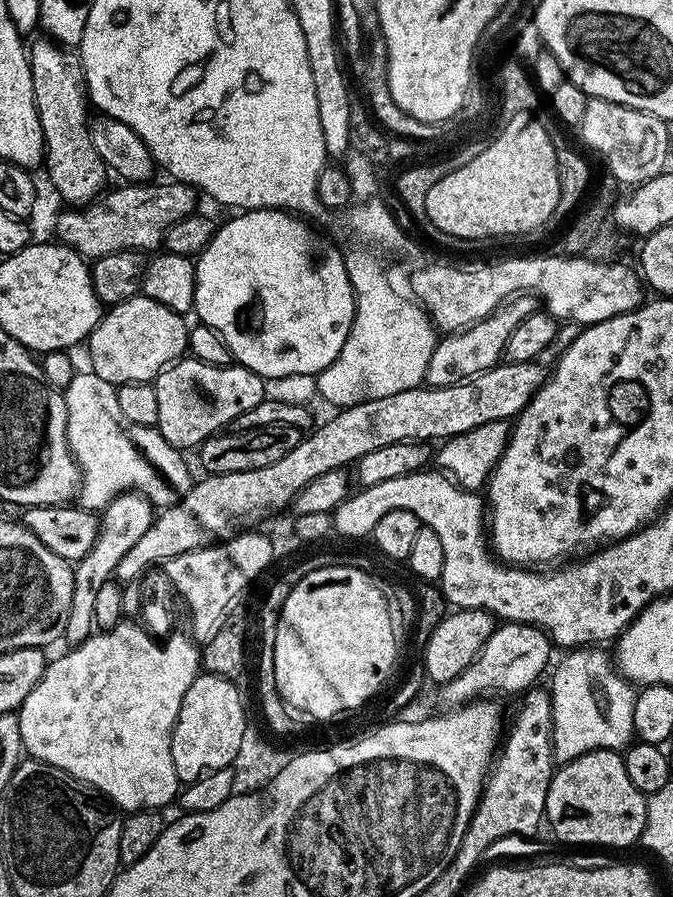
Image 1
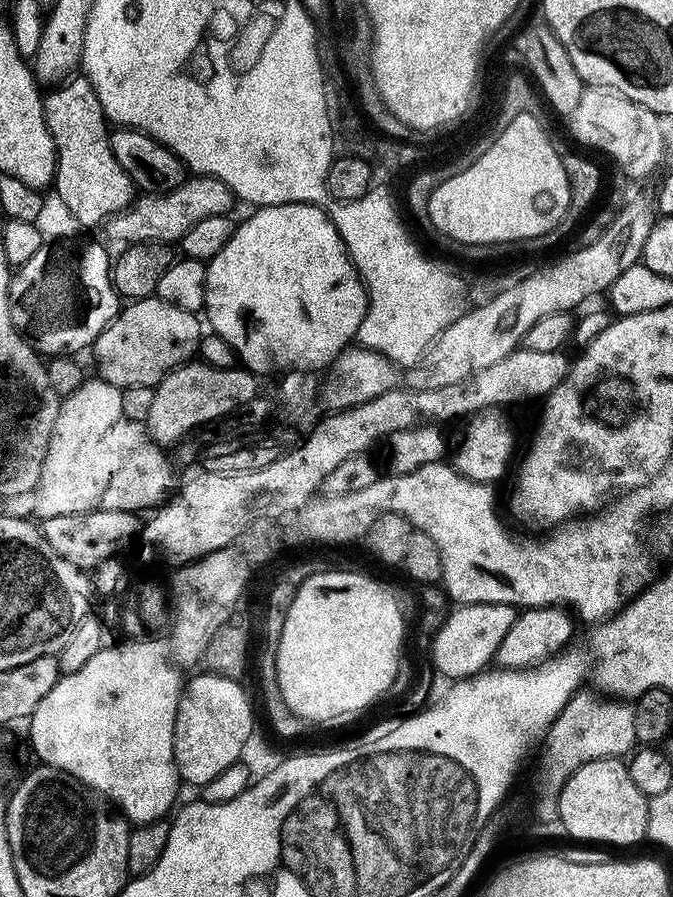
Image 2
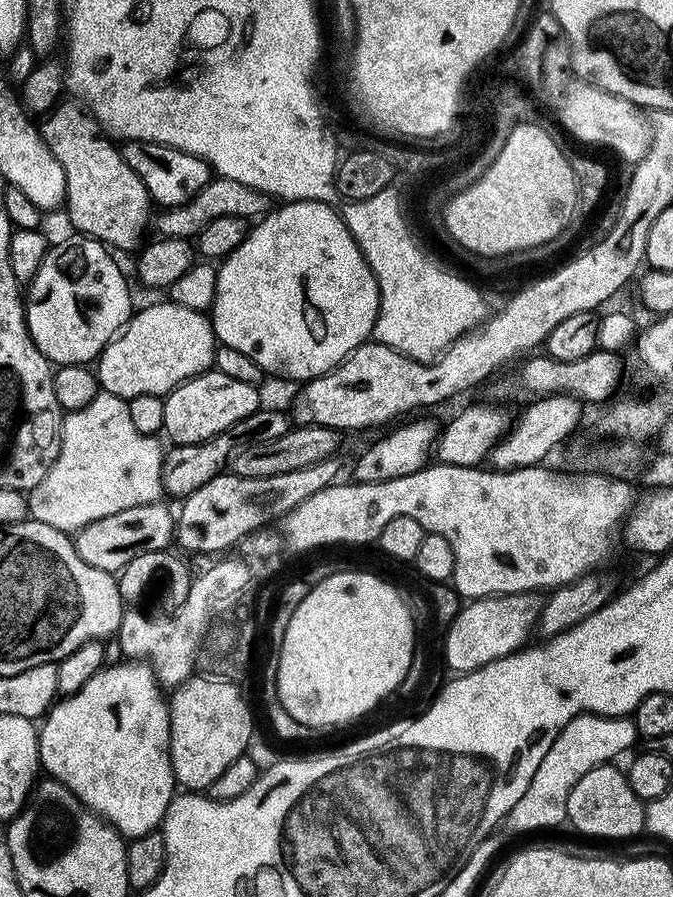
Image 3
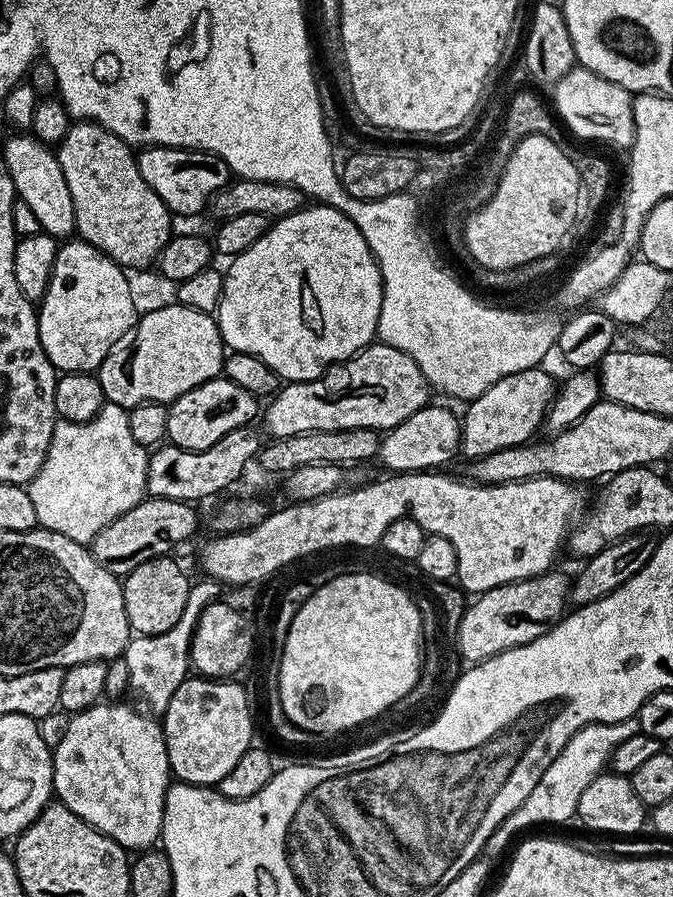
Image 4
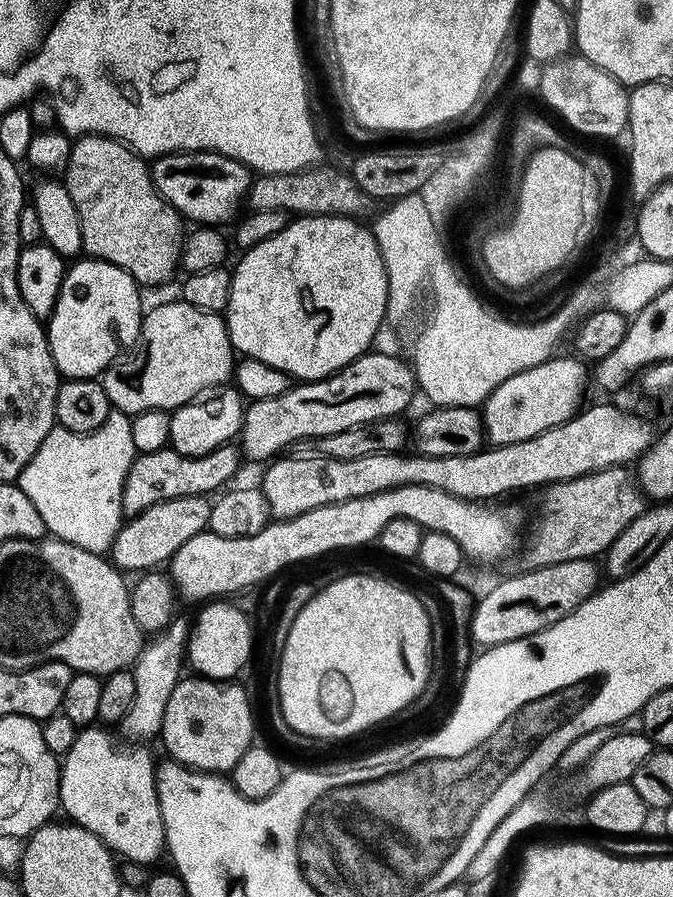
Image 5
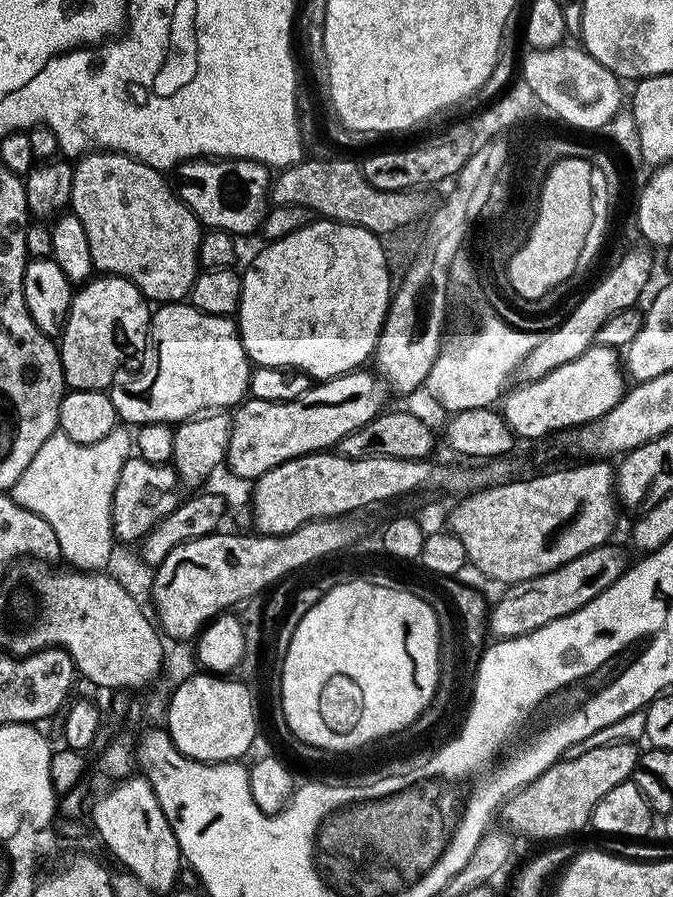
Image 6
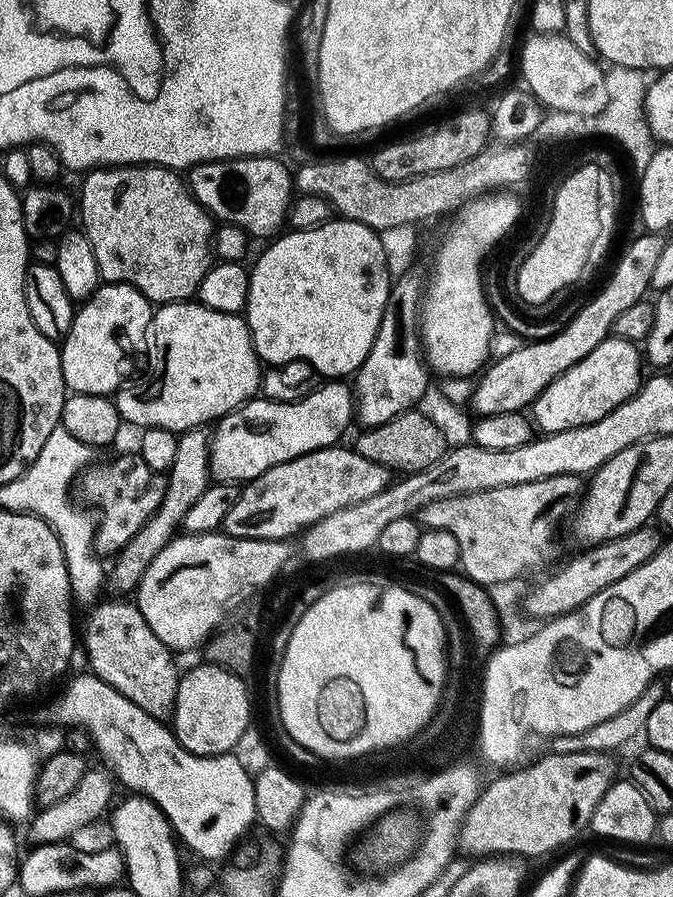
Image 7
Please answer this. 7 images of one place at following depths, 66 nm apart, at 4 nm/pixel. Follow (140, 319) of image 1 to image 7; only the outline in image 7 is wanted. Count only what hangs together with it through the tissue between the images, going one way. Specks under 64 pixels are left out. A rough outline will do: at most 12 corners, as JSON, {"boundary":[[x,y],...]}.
{"boundary":[[161,304],[125,425],[182,433],[262,388],[243,315]]}

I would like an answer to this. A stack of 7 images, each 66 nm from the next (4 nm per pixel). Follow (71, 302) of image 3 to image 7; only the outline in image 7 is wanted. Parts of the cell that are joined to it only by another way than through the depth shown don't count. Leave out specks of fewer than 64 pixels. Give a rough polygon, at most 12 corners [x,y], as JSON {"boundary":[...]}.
{"boundary":[[103,283],[62,341],[64,387],[111,397],[147,349],[153,305]]}

